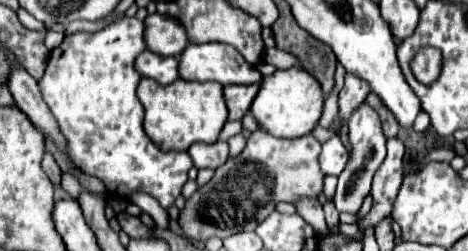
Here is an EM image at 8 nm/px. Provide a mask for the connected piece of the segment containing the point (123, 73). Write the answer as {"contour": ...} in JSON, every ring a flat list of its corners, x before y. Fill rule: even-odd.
{"contour":[[121,18,93,34,77,32,65,36,65,40,51,52,49,64,45,68,43,78,39,80,39,86,43,90,43,100,51,108,61,132,67,138,69,156,79,166,79,170,103,180,111,194,117,192,117,196,127,198,131,192,143,190,157,198,163,208,169,208,181,194,181,188,187,182,187,172,193,162,187,152,163,152,157,144,149,140,143,130,143,106,135,94,141,80,139,72,135,70,135,58,145,50,143,32,145,24,137,18]]}

